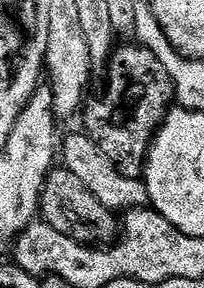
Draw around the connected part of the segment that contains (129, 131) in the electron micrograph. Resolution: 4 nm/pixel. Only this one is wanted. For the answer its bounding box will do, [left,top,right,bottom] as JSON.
[84,45,175,179]

